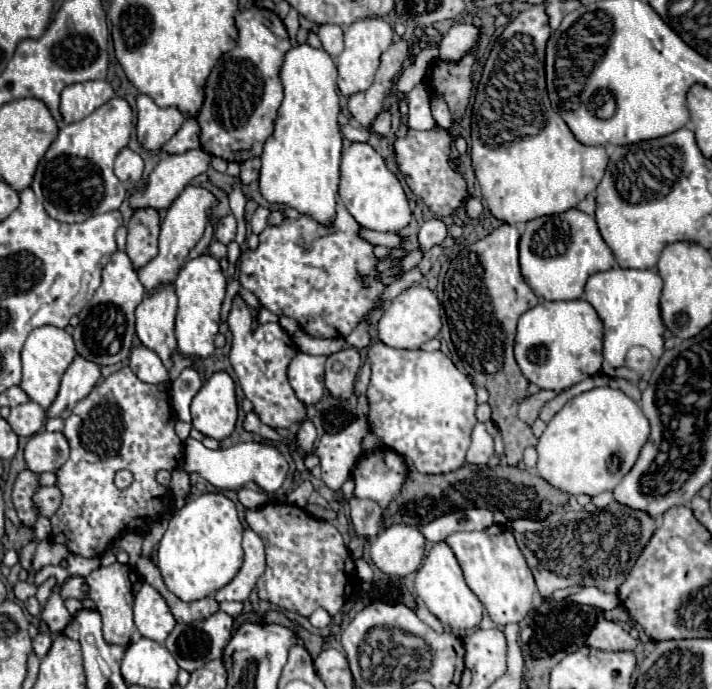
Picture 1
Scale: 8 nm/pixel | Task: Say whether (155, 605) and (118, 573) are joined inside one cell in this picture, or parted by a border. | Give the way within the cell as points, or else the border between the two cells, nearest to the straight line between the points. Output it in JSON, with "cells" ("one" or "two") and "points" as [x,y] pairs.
{"cells":"two","points":[[139,636],[137,627],[134,623],[134,593],[136,593],[136,591],[139,589],[140,585],[142,585],[143,582]]}

